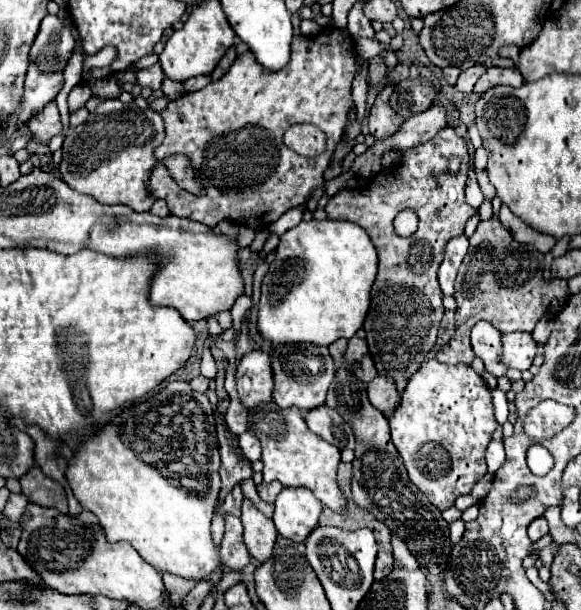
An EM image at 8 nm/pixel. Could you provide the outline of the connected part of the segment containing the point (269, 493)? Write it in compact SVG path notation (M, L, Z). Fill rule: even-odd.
M264 481L264 483L258 485L258 495L260 495L264 501L268 501L268 503L274 503L280 491L282 491L282 485L280 485L278 481L272 481L272 483L266 483L266 481Z

